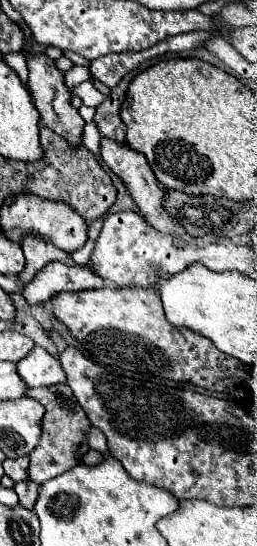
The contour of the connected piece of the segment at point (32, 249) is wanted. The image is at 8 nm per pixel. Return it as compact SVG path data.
M23 235L21 237L21 249L23 249L23 253L25 253L25 259L27 259L27 265L25 265L25 271L19 275L19 279L17 279L17 285L25 285L25 283L29 283L31 281L31 275L35 275L45 263L49 263L49 261L61 261L61 263L69 263L69 265L75 265L73 261L71 261L71 257L63 251L63 249L59 249L59 247L55 247L55 245L51 245L51 243L47 243L47 241L43 241L41 237L33 237L33 235Z

